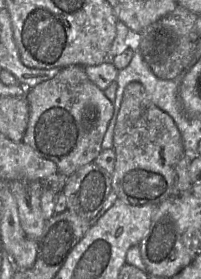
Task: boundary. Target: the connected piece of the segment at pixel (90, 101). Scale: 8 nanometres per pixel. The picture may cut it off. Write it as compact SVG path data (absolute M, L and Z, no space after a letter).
M82 66L62 68L56 76L28 89L25 95L29 103L29 121L23 143L41 157L53 161L58 172L69 177L82 166L93 163L102 151L102 141L113 116L114 105L86 75Z

